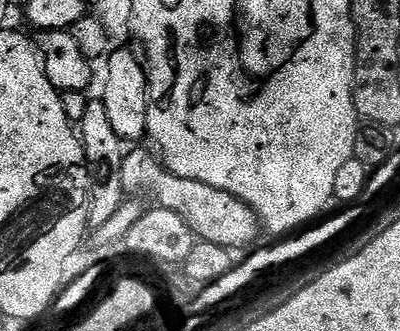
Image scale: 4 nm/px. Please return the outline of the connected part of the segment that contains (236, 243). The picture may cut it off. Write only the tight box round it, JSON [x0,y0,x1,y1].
[121,150,259,249]

